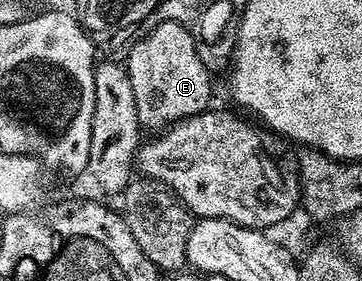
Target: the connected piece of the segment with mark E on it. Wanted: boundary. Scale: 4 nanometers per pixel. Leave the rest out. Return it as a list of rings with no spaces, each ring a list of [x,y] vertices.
[[[185,22],[161,23],[152,28],[125,56],[124,66],[128,77],[132,81],[132,97],[136,97],[136,113],[138,122],[150,133],[158,133],[170,126],[179,123],[193,115],[200,115],[211,106],[210,79],[212,73],[204,65],[198,52],[199,44],[192,34],[191,28]]]

